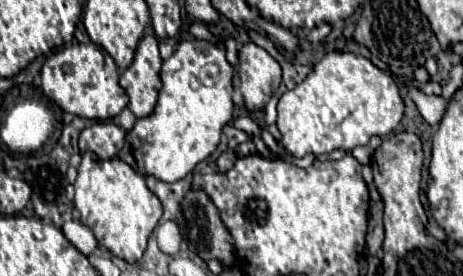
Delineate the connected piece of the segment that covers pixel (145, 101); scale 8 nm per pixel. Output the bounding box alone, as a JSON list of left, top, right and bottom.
[119,35,163,119]

